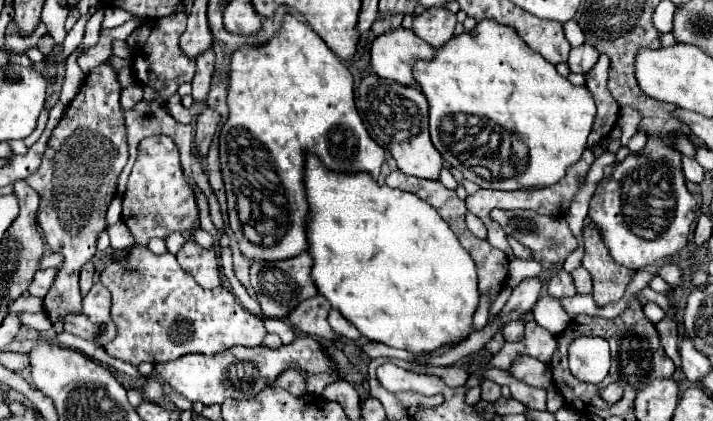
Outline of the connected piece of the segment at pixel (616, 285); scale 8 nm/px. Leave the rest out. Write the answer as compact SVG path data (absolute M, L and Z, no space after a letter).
M592 222L584 228L584 258L582 266L590 272L594 284L594 302L598 306L606 306L610 302L618 302L626 286L630 284L634 272L620 266L610 258L610 252L602 240L600 228Z

